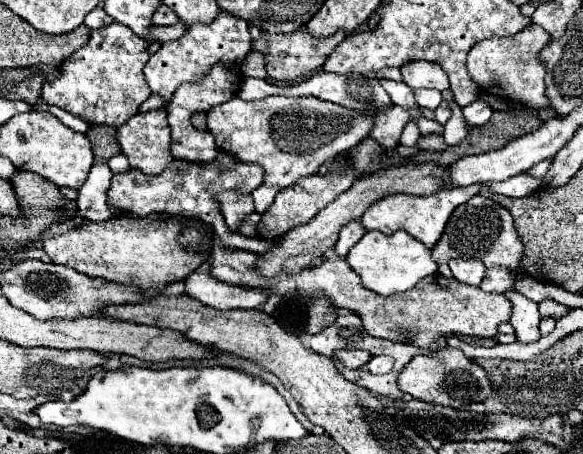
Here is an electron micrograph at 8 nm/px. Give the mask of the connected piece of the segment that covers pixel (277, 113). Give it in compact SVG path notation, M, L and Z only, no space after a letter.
M236 96L220 104L218 108L212 108L208 112L208 130L214 134L216 144L272 144L272 152L266 154L264 160L264 184L252 192L254 198L254 208L258 214L270 208L274 202L274 196L304 176L312 176L318 172L318 168L326 162L332 160L336 154L346 152L354 148L358 142L362 142L368 132L372 130L374 116L358 116L358 112L350 112L348 108L338 108L336 104L326 104L322 100L314 100L312 96L308 98L286 98L286 96L270 96L258 102L244 102L238 100Z

